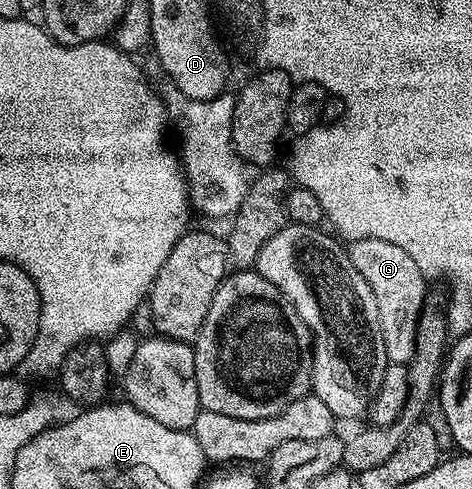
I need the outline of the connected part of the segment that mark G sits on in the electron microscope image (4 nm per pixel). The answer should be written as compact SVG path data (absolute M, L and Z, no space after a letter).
M360 239L345 246L352 267L364 275L364 283L376 299L376 311L380 315L380 331L384 339L386 360L391 365L406 365L412 359L416 347L416 329L422 318L428 282L425 273L416 267L408 251L396 247L396 243L384 243L384 239Z

